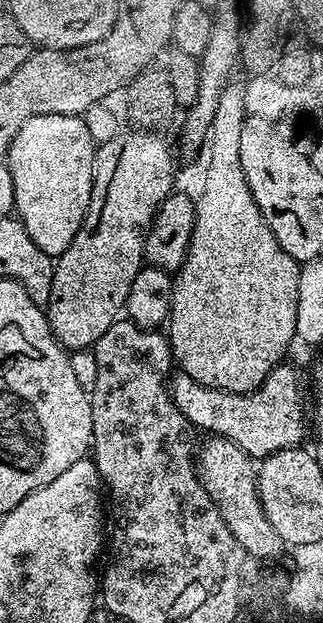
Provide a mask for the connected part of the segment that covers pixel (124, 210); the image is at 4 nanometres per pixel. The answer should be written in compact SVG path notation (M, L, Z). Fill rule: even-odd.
M128 128L119 132L108 143L98 146L96 165L92 168L92 191L86 216L70 248L55 259L52 271L50 300L46 307L52 335L65 351L95 347L96 341L125 313L130 288L145 265L144 244L160 205L174 193L176 158L163 138L163 133Z

